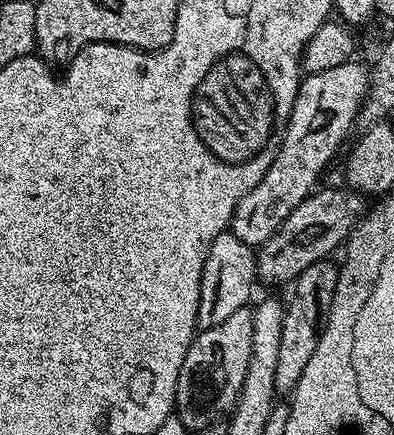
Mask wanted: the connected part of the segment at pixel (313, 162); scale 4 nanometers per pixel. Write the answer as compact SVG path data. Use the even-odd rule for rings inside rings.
M355 63L332 66L329 70L313 72L300 79L299 93L293 102L287 133L283 136L277 158L273 158L273 166L269 166L265 178L261 178L261 182L241 198L231 219L229 231L237 234L241 242L252 246L265 243L279 229L281 222L301 206L305 197L316 191L323 167L338 154L343 143L348 143L347 135L351 127L356 127L359 108L371 89L368 65Z

